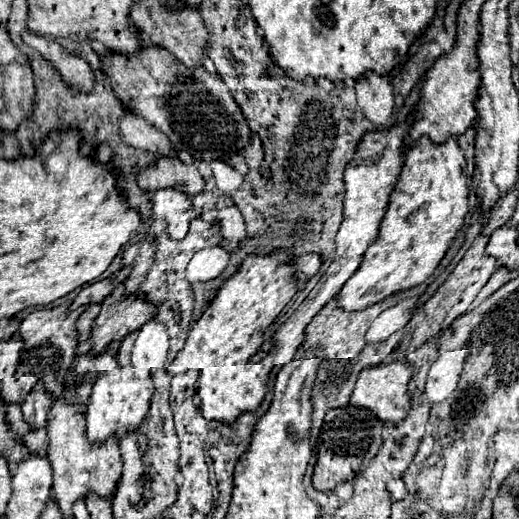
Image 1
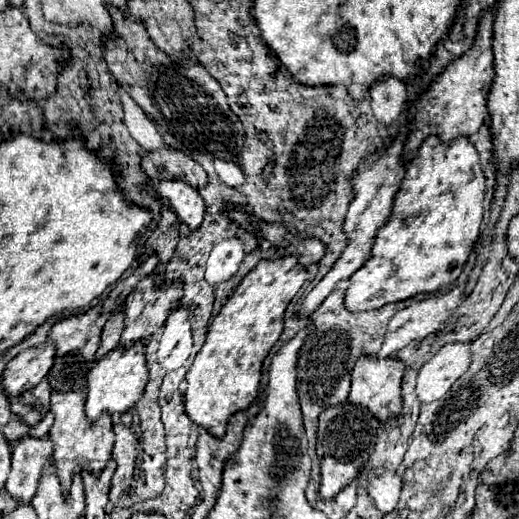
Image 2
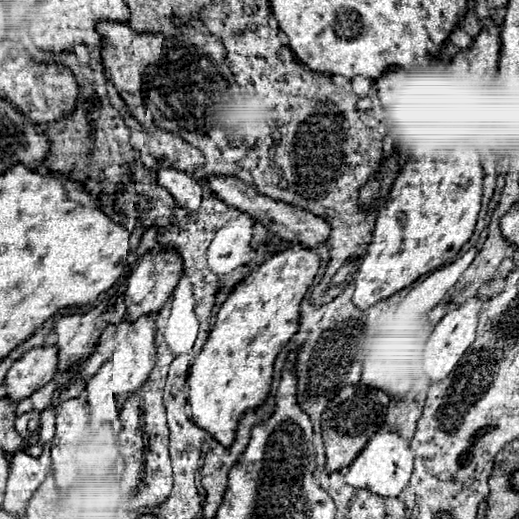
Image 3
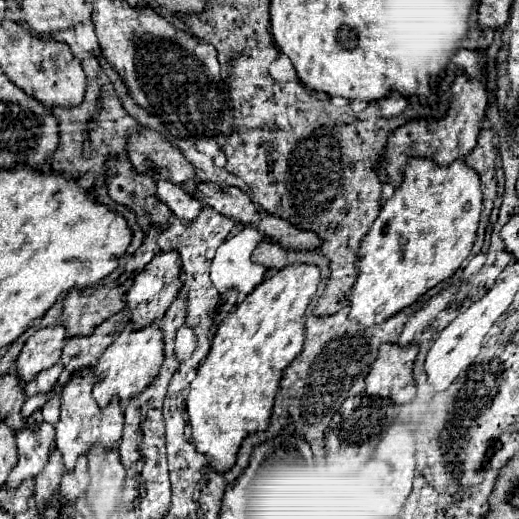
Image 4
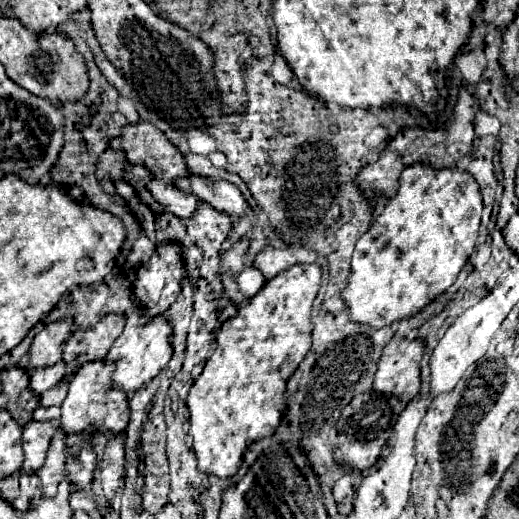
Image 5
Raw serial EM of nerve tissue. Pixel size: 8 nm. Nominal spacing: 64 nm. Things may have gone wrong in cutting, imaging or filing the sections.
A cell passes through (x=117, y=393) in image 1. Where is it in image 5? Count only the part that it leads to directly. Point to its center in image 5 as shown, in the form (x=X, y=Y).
(x=142, y=352)

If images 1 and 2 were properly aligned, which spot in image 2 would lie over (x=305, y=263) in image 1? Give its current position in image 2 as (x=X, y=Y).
(x=310, y=253)

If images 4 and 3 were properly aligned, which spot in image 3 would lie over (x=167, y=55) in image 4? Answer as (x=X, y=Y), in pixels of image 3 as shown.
(x=169, y=41)

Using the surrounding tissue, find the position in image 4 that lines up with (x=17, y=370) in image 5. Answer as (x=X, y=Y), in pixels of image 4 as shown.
(x=17, y=370)

